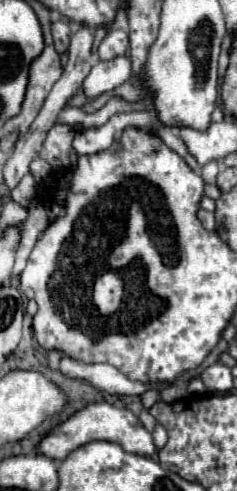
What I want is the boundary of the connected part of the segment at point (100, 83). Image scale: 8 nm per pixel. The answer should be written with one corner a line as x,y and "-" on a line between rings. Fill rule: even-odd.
119,55
111,61
99,61
91,73
83,81
83,93
93,99
101,93
113,91
131,79
131,59
127,55

